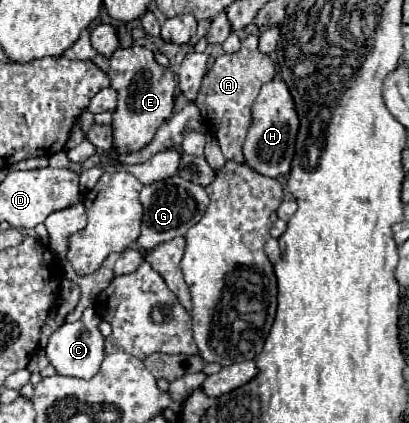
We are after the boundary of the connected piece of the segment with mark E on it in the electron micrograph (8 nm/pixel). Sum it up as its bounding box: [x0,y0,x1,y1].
[109,46,175,152]

